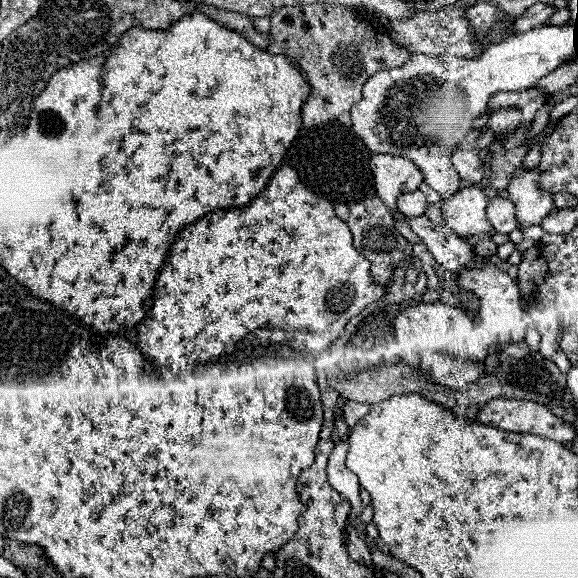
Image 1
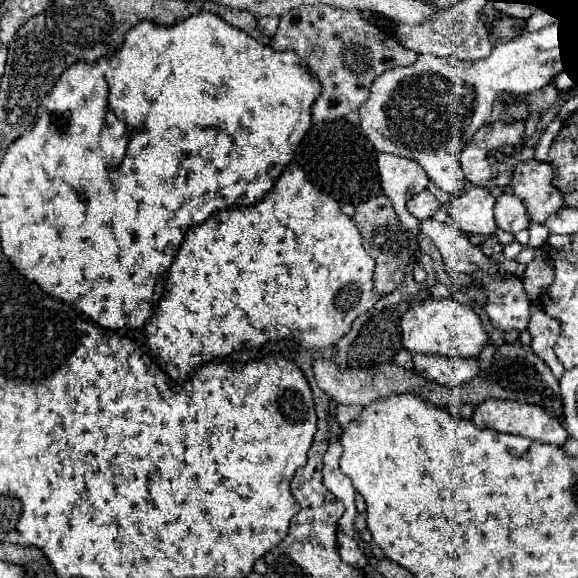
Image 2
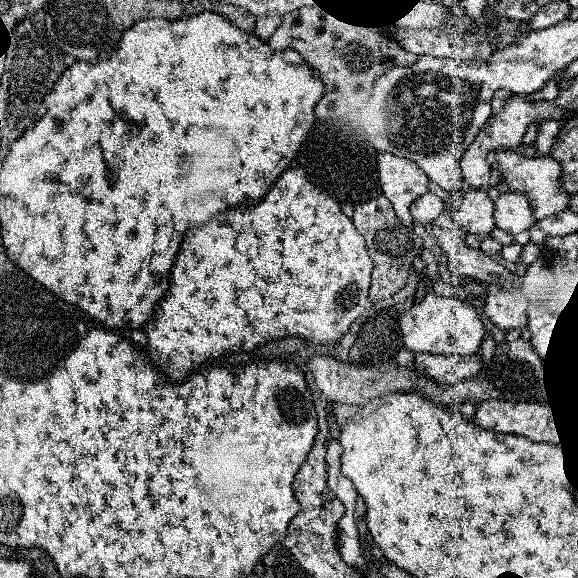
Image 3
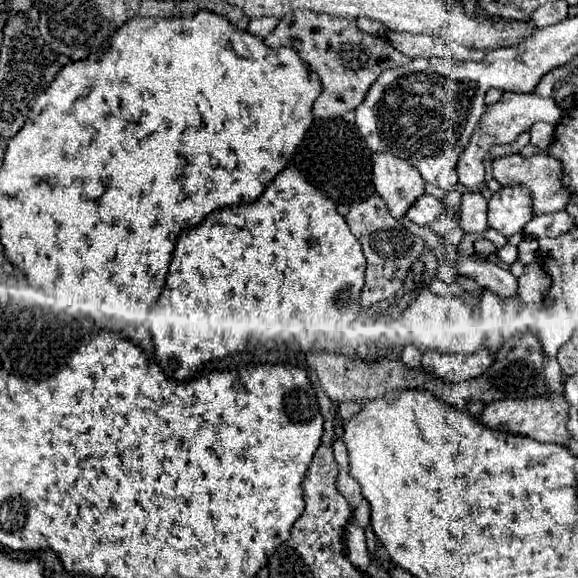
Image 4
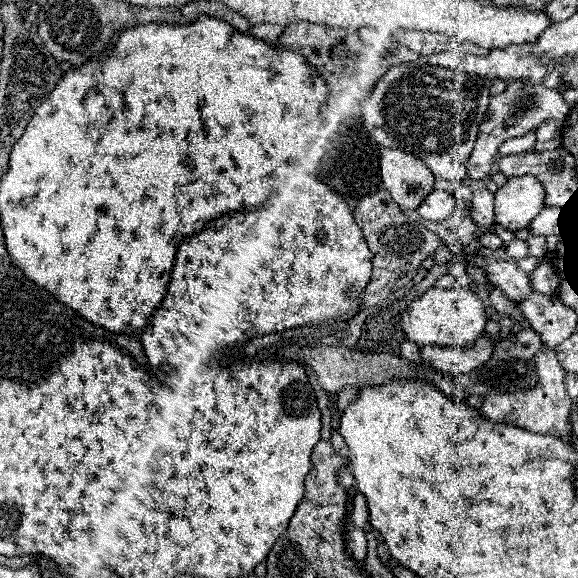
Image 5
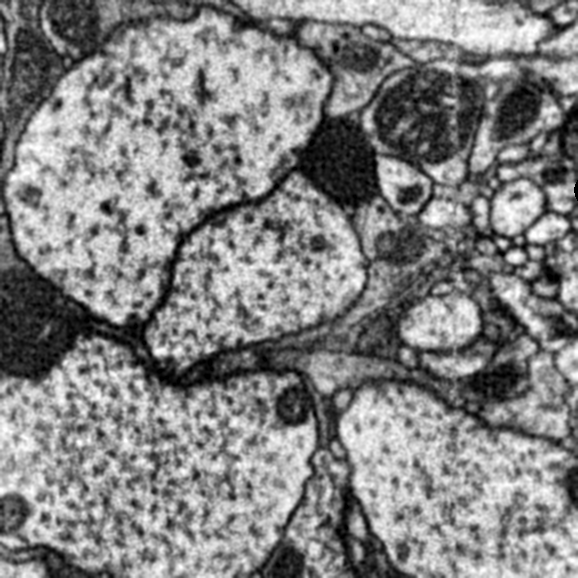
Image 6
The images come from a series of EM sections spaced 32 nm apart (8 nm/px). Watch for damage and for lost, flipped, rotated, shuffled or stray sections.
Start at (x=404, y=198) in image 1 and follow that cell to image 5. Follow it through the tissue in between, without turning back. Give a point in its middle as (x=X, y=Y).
(x=439, y=206)

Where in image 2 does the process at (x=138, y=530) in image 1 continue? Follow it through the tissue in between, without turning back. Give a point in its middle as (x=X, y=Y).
(x=121, y=477)

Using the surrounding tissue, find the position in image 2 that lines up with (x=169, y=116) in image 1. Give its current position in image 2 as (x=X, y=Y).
(x=176, y=115)

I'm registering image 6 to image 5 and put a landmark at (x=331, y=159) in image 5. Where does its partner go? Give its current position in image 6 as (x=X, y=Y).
(x=330, y=166)

